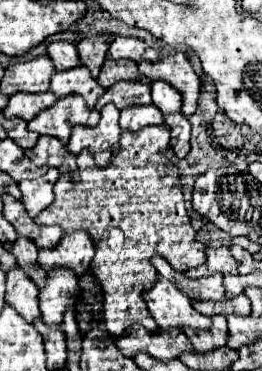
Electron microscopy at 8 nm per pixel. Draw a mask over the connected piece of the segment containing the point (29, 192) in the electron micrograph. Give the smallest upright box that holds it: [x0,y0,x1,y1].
[19,169,59,217]

